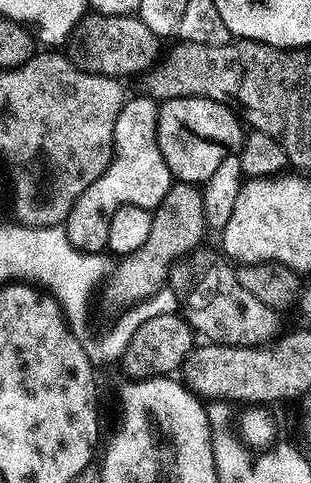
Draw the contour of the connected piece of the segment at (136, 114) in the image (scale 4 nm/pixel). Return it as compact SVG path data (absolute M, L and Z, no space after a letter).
M141 95L141 97L129 96L124 102L122 111L118 111L118 123L114 123L112 161L106 167L106 171L98 175L98 179L94 179L94 183L90 183L90 187L86 187L82 195L78 195L70 215L64 220L62 226L64 234L68 236L70 243L78 251L98 254L105 252L106 234L110 231L110 219L114 211L118 211L118 207L133 205L151 211L159 207L162 199L166 199L166 191L170 191L174 178L172 172L166 167L166 159L162 159L162 151L158 147L156 138L159 110L160 106L153 98Z

